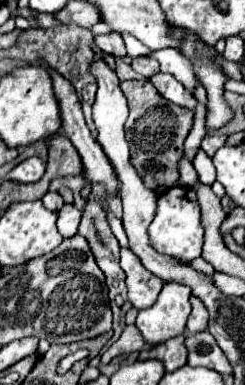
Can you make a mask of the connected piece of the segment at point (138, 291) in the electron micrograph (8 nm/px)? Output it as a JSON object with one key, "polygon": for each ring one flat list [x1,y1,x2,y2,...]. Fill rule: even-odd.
{"polygon":[[124,246,120,248,120,266,126,272,128,300,132,302,132,306,138,310,150,308,156,302,164,282,158,276,150,274,142,266,142,262,138,262,138,256,130,248,124,248]]}

